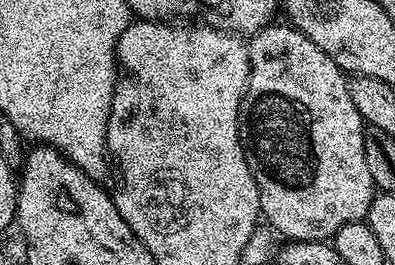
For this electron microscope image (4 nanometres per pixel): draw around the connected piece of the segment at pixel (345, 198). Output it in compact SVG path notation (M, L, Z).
M269 24L247 39L248 83L240 101L238 128L246 164L254 176L263 221L294 242L335 239L338 228L365 221L374 197L364 151L364 117L354 108L345 71L295 26Z

